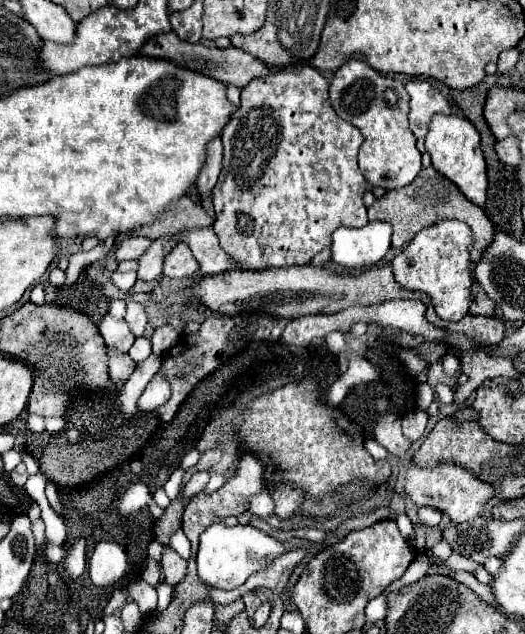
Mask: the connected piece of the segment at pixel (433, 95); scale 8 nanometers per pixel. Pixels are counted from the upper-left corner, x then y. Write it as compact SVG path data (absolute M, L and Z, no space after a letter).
M412 80L406 84L406 90L410 94L410 130L416 138L424 138L430 118L438 112L450 114L450 104L428 80Z

